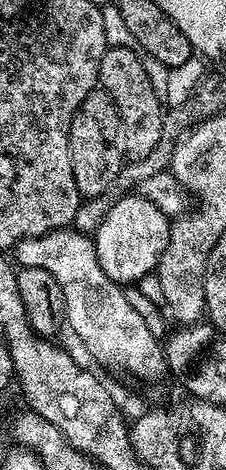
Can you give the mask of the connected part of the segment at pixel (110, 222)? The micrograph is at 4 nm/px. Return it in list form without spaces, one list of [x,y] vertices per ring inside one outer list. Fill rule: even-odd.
[[[139,193],[112,202],[100,227],[93,234],[101,269],[119,285],[138,283],[143,276],[158,268],[161,255],[168,245],[170,218]]]

